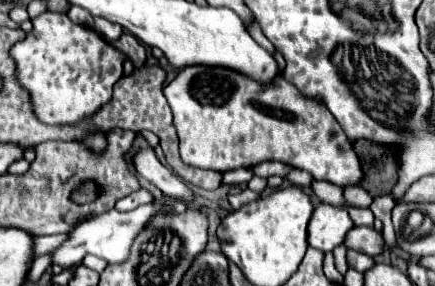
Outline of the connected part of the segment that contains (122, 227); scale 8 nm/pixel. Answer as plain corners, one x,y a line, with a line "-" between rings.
147,204
147,206
139,206
139,208
133,210
133,212
109,210
107,214
99,214
99,216
87,218
87,220
79,222
79,226
75,226
75,228
67,234
67,240
65,240
57,250
51,252
51,260
53,260
53,264
57,264
57,266
61,266
61,268
73,268
73,266
83,264
83,258
85,258
87,254
101,256
101,258
105,258
109,264
125,262
135,234
143,228
143,222
147,222
147,218
149,218
151,214
155,214
155,212
159,212
159,210
165,210
165,208
157,208
157,206
153,206
153,204

